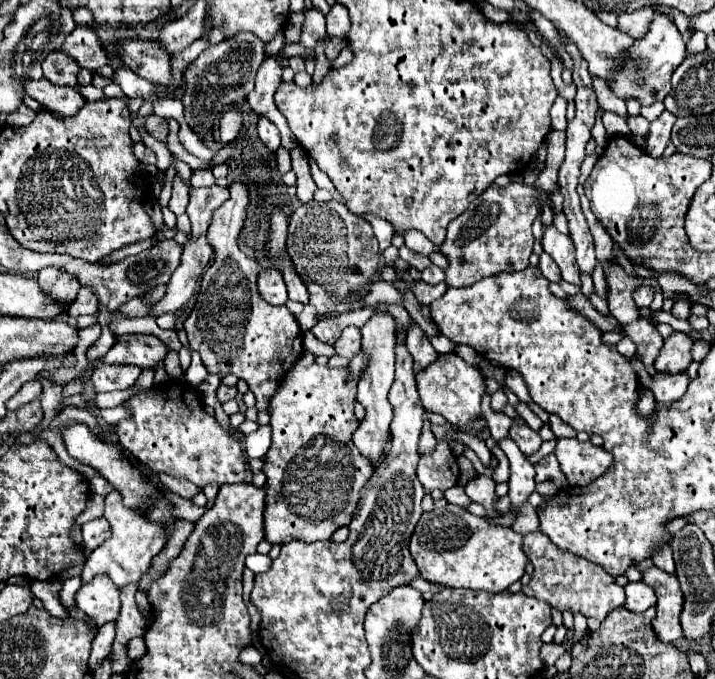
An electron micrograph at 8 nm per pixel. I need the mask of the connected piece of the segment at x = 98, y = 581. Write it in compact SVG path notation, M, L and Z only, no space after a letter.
M97 575L77 591L75 603L97 623L97 627L103 627L119 615L119 589L107 575Z

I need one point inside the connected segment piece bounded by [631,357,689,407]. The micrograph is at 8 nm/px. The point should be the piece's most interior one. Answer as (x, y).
(667, 388)

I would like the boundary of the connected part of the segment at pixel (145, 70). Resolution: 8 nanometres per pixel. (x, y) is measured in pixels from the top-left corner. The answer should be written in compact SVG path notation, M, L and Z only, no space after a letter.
M125 39L121 43L123 61L137 75L151 83L171 85L173 83L173 55L159 41L149 39Z

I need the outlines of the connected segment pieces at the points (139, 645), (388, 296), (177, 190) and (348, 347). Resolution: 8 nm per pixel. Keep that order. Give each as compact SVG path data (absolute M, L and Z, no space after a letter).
M141 637L131 639L131 641L129 641L129 659L131 659L131 661L137 661L137 659L141 659L143 655L145 655L145 643L143 643L143 639L141 639Z
M377 281L377 283L371 285L371 289L369 289L363 305L375 305L375 303L381 303L381 301L403 305L403 293L399 289L395 289L387 281Z
M175 179L175 181L173 181L173 195L171 195L171 201L169 201L169 209L171 209L175 215L181 215L181 213L185 213L187 203L189 203L187 185L185 185L181 179Z
M347 327L343 329L341 337L333 343L335 347L335 355L351 359L359 349L361 349L361 333L357 327Z

